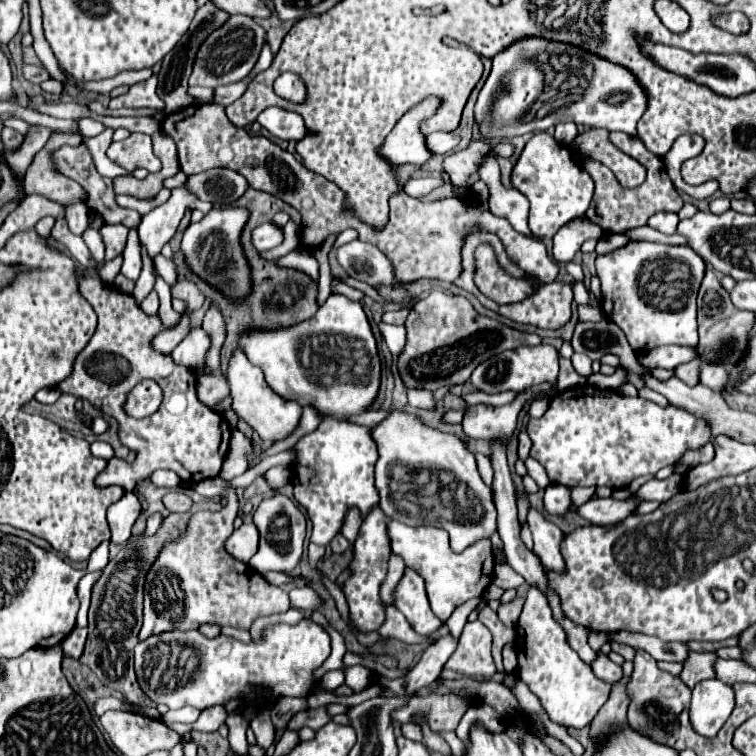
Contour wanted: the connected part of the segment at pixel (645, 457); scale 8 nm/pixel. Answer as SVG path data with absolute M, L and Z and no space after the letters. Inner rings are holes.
M592 385L574 387L554 395L542 417L530 417L526 431L532 439L530 457L544 465L550 483L570 489L590 485L606 485L610 489L628 487L636 477L656 475L662 467L676 463L688 449L696 449L706 441L712 441L708 425L684 409L674 405L660 407L642 397L626 397L614 389L598 389Z

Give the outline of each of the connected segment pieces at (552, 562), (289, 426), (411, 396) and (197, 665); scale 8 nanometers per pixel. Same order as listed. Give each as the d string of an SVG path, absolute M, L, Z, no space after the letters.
M536 509L528 511L528 523L534 537L534 553L540 557L542 565L554 573L564 573L566 563L560 553L564 533L554 523L546 521Z
M236 349L232 353L232 357L228 359L228 369L226 369L226 381L230 387L230 397L232 397L232 411L244 419L262 439L268 441L280 441L284 437L288 437L294 427L298 425L302 407L296 401L286 401L278 395L274 395L274 391L268 387L264 373L260 367L252 365L246 355Z
M408 389L408 403L420 409L434 409L432 393L426 389Z
M302 619L298 625L270 625L262 641L252 641L250 645L222 635L214 639L182 631L152 635L136 645L134 667L140 687L154 703L164 703L168 709L180 709L186 705L206 709L224 703L230 697L260 703L260 699L248 689L248 683L270 685L272 691L264 695L266 701L274 701L282 695L306 697L308 687L314 683L312 671L320 667L328 655L328 631L310 619Z

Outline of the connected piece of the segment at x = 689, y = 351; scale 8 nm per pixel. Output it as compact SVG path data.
M664 345L664 347L656 347L656 349L648 350L639 356L642 365L652 369L664 367L664 369L674 369L680 363L688 363L696 357L694 347L674 347L674 345Z

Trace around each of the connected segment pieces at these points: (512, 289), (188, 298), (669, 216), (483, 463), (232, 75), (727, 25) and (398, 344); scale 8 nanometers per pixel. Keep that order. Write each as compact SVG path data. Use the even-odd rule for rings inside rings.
M480 245L476 249L474 281L486 297L501 305L522 301L533 294L531 283L526 281L527 286L524 286L524 279L514 279L498 267L494 251L488 245Z
M178 281L178 283L174 283L172 285L172 297L176 297L176 299L180 299L180 301L186 303L184 315L194 313L204 303L204 297L200 295L198 287L192 281Z
M662 211L662 213L652 215L652 217L648 219L648 225L654 227L654 229L658 229L658 231L662 231L662 233L672 235L672 233L676 233L676 225L678 225L678 221L680 221L680 219L678 219L676 213Z
M476 453L476 463L478 463L478 469L480 469L480 475L482 475L482 479L492 487L492 465L490 465L490 459L486 457L486 455L480 455L480 453Z
M232 15L220 29L212 33L202 43L202 49L198 51L194 71L190 75L190 85L202 85L216 89L218 85L228 85L234 81L240 81L244 75L250 73L254 63L258 61L258 55L266 43L266 31L246 15Z
M742 13L715 15L712 22L730 33L746 33L746 29L748 29L748 21L746 21L746 17L742 17Z
M380 325L380 331L382 331L382 337L390 349L390 353L394 357L398 357L404 347L406 347L406 327L396 327L396 325Z

